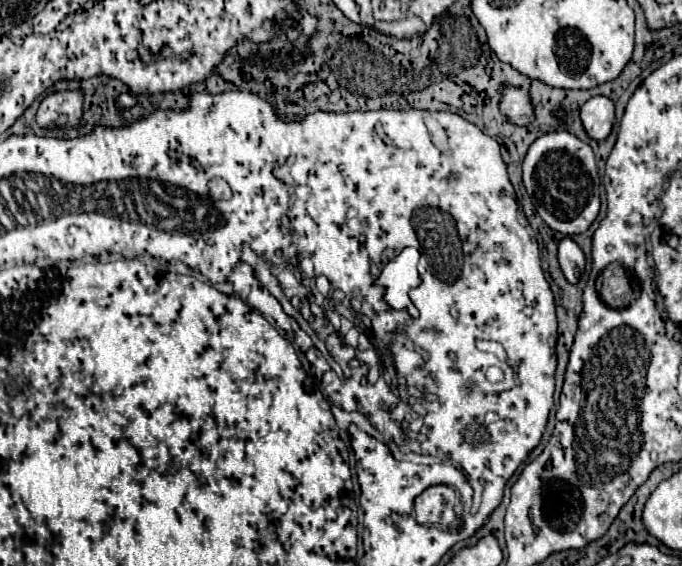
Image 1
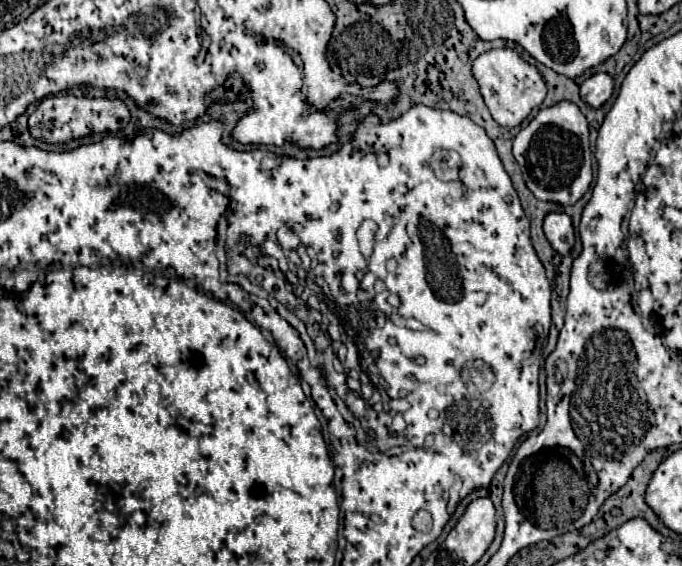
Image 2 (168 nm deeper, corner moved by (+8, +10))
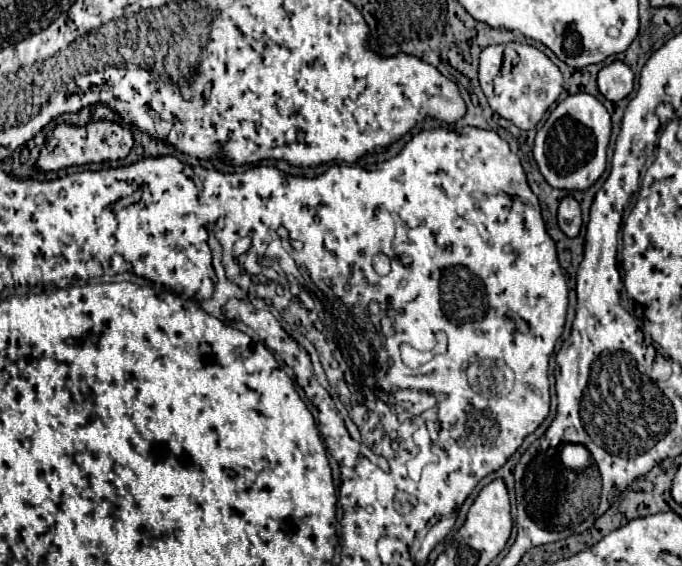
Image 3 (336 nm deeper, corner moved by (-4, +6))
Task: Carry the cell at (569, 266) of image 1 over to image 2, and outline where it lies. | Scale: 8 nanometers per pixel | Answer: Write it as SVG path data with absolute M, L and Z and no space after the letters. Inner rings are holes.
M549 213L545 217L543 229L545 229L545 235L547 235L551 247L559 255L565 257L565 255L571 253L571 249L575 245L575 233L573 233L573 225L571 225L569 215L565 215L565 213Z

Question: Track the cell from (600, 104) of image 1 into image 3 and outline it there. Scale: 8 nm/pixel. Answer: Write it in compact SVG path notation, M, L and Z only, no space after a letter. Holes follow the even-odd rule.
M613 61L611 65L603 67L599 71L599 91L609 99L609 101L621 101L633 91L633 71L627 63L623 61Z

